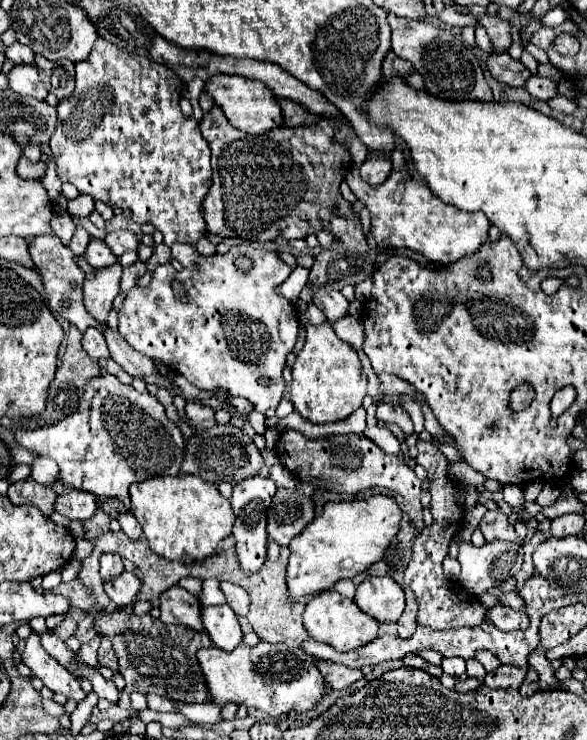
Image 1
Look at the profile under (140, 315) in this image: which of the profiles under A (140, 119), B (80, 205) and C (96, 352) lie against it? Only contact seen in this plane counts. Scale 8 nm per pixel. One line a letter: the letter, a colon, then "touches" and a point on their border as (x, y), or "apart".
A: touches (182, 243)
B: apart
C: apart

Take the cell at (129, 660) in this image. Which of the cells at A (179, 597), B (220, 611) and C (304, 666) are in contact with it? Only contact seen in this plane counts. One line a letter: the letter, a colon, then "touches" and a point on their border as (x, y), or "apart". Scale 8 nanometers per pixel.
A: touches (179, 624)
B: touches (208, 636)
C: touches (203, 672)

